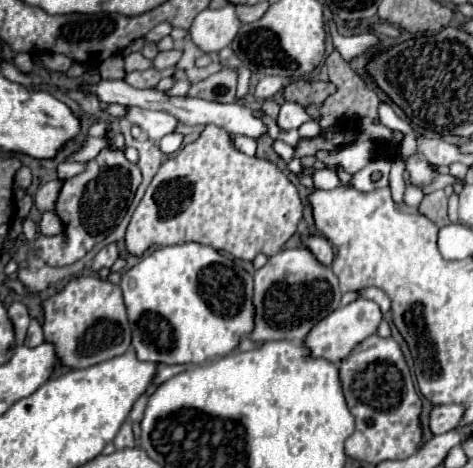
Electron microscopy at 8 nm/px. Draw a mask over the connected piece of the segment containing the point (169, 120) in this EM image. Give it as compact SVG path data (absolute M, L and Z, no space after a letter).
M128 107L126 119L144 129L152 141L160 141L164 135L174 133L178 125L178 119L166 111L148 111L140 107Z

